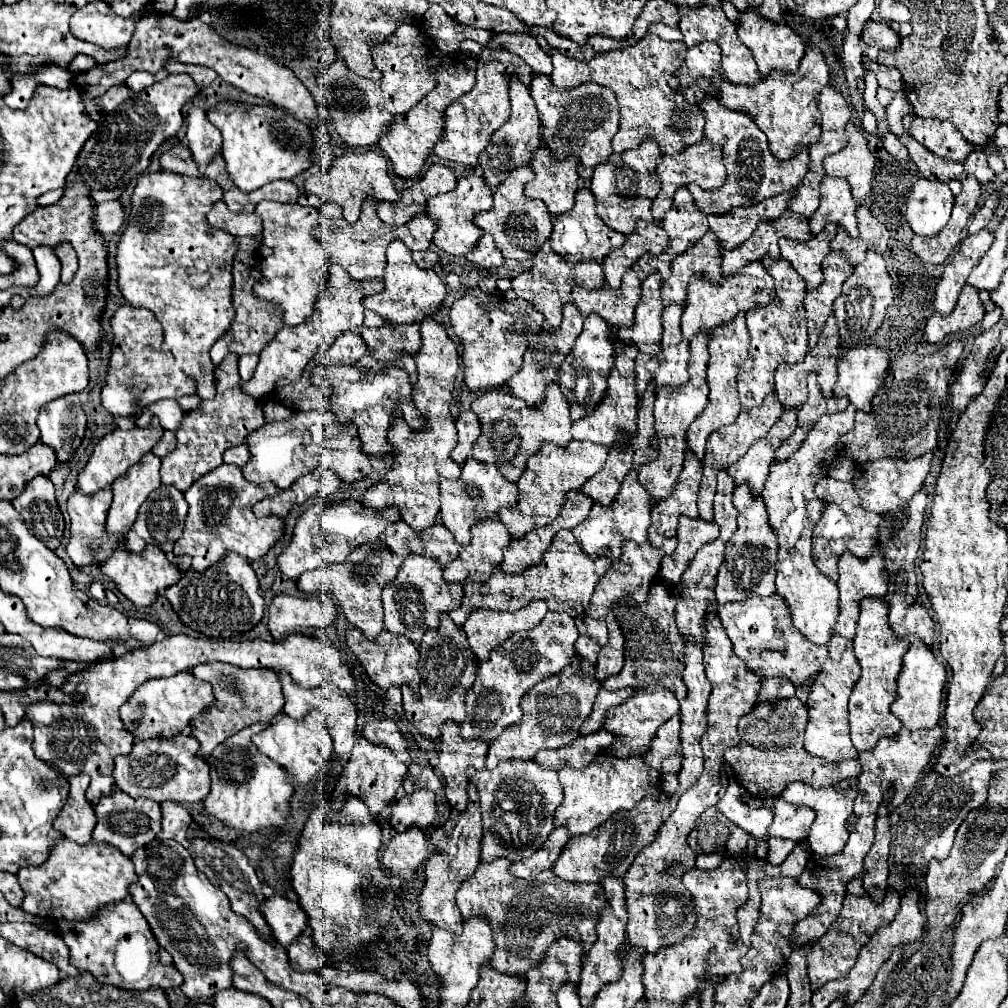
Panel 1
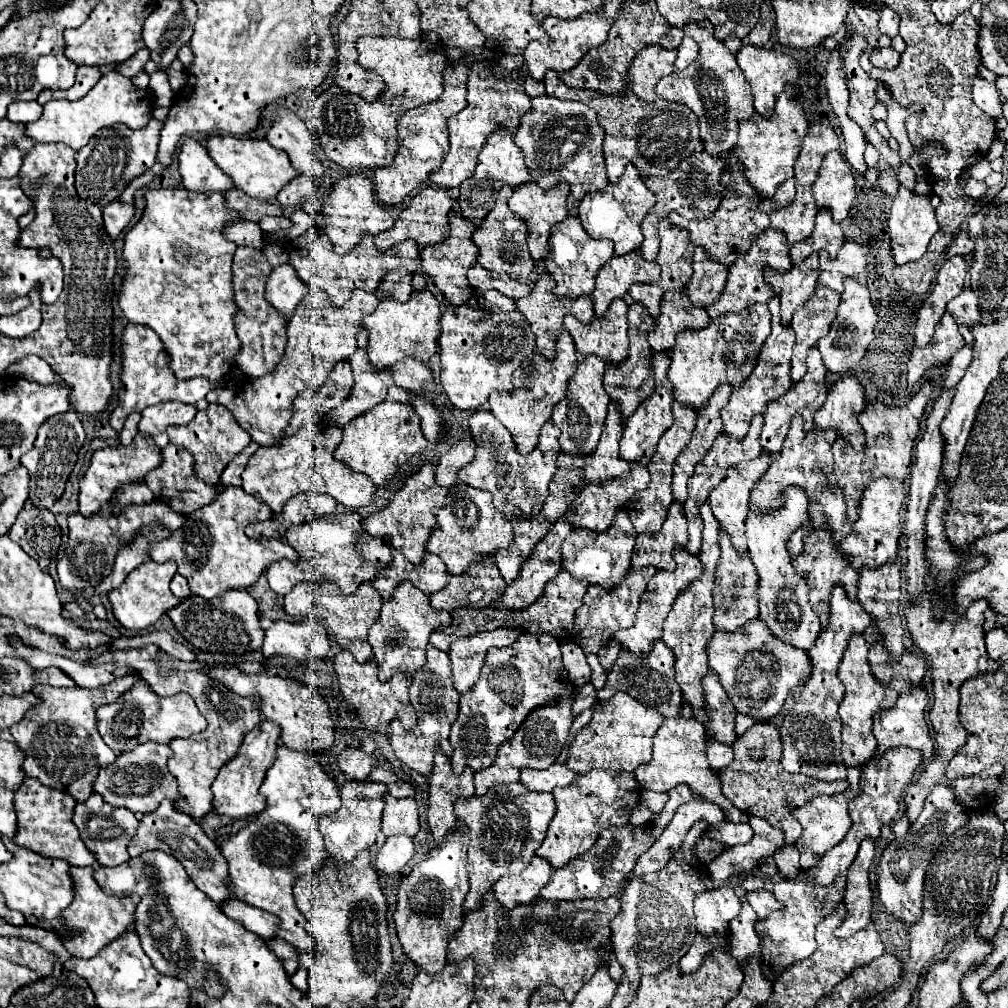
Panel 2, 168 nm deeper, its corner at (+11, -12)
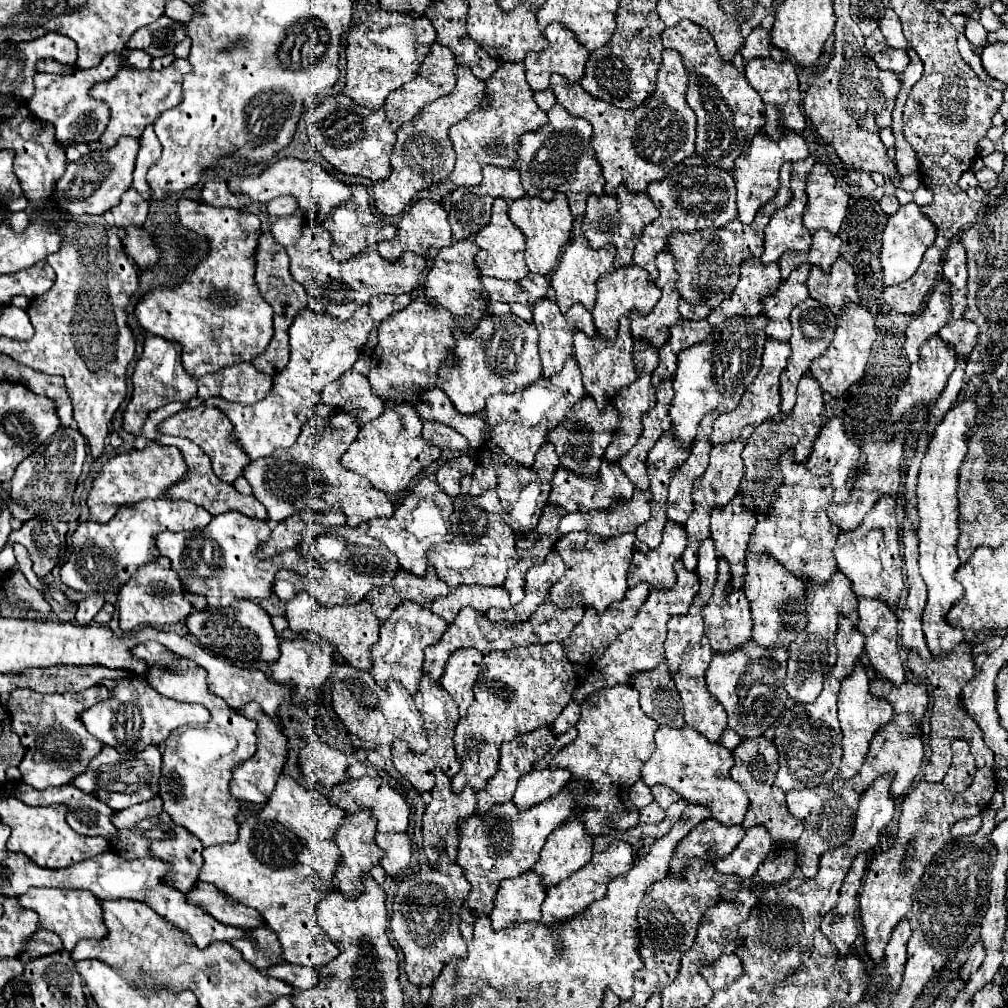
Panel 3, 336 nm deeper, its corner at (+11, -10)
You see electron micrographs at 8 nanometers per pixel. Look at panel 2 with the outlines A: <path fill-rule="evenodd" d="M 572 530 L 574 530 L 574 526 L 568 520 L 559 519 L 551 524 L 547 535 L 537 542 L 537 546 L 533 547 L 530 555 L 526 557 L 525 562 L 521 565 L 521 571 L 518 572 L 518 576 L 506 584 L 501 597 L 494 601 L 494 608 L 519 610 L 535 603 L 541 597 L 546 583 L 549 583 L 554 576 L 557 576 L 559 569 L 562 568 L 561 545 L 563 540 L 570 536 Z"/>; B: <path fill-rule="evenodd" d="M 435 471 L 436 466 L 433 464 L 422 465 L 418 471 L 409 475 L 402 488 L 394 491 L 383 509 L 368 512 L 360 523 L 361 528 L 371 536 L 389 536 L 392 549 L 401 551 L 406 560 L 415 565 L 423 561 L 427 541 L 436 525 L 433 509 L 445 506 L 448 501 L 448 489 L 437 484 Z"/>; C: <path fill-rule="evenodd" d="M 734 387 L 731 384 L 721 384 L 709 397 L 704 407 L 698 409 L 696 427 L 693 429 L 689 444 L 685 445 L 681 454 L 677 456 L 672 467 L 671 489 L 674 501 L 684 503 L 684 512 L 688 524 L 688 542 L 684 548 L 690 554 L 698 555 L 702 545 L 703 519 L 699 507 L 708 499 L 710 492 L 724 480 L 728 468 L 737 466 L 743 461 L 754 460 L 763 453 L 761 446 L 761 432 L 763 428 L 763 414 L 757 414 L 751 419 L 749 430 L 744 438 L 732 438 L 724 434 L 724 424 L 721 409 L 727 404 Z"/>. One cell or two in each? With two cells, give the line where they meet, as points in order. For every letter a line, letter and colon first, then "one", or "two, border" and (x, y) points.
A: one
B: one
C: two, border (723, 433), (712, 442), (694, 466), (688, 477), (684, 503)

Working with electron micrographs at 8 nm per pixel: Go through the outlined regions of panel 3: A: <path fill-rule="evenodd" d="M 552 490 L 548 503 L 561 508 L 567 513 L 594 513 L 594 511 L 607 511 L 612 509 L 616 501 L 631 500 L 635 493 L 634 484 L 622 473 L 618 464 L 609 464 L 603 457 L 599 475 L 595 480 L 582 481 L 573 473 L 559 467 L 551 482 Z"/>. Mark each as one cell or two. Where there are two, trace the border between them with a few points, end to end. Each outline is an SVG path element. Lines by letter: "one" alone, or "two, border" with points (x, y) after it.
A: one

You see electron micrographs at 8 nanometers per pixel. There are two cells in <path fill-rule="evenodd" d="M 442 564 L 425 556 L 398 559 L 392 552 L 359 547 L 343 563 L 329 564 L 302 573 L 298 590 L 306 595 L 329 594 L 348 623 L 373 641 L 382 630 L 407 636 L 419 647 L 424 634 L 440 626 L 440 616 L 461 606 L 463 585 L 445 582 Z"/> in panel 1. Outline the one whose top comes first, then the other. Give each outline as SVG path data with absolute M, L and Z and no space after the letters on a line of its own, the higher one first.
M359 547L353 550L343 563L329 564L302 573L297 579L297 588L309 596L331 595L348 623L361 630L367 640L373 641L383 630L382 590L396 578L401 563L402 560L387 549L368 550Z
M411 555L402 560L396 578L382 590L383 630L407 636L419 647L424 634L440 626L440 616L461 606L463 585L445 582L442 564L425 556Z

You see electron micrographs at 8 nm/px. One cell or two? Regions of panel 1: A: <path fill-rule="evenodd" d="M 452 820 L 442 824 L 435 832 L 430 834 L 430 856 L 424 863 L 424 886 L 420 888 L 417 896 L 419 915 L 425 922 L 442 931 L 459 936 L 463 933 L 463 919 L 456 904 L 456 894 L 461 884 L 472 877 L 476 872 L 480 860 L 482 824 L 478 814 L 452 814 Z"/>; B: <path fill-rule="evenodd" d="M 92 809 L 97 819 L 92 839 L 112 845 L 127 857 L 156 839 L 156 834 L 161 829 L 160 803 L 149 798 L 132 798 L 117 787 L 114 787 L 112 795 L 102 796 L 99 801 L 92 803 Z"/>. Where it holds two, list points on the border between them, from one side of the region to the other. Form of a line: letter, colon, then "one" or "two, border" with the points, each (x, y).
A: one
B: one

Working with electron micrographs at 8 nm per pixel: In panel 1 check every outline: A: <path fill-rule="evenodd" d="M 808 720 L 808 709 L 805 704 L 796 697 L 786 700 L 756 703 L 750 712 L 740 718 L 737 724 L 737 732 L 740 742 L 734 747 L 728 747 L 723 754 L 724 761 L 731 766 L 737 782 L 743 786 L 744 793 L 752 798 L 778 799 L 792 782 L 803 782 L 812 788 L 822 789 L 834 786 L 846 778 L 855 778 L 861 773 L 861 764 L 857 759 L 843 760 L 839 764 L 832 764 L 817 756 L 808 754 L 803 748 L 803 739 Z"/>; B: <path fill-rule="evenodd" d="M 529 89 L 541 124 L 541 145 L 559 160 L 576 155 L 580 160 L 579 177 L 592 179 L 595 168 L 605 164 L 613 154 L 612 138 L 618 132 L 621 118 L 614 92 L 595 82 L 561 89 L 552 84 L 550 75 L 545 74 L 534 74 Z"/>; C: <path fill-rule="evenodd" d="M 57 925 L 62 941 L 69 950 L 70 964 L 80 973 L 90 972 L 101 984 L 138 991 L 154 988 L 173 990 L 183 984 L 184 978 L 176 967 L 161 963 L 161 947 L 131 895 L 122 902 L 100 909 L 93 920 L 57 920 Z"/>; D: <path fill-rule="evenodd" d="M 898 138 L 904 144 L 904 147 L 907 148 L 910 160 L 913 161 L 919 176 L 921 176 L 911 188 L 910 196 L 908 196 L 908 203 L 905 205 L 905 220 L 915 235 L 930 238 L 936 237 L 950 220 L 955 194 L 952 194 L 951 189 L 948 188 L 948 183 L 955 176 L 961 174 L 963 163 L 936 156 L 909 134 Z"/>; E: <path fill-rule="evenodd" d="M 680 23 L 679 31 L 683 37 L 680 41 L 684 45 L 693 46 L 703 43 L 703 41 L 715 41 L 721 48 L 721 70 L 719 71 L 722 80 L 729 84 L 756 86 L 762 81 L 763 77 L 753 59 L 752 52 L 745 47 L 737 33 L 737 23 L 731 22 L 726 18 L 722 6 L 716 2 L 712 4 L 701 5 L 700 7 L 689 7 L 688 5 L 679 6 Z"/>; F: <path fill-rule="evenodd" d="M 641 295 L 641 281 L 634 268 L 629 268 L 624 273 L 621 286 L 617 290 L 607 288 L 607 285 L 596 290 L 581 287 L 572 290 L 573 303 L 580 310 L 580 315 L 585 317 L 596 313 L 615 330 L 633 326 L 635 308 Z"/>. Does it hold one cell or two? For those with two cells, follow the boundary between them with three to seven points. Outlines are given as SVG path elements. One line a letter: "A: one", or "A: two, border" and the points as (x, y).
A: one
B: one
C: one
D: two, border (920, 177), (935, 181), (945, 181), (947, 183)
E: one
F: one

